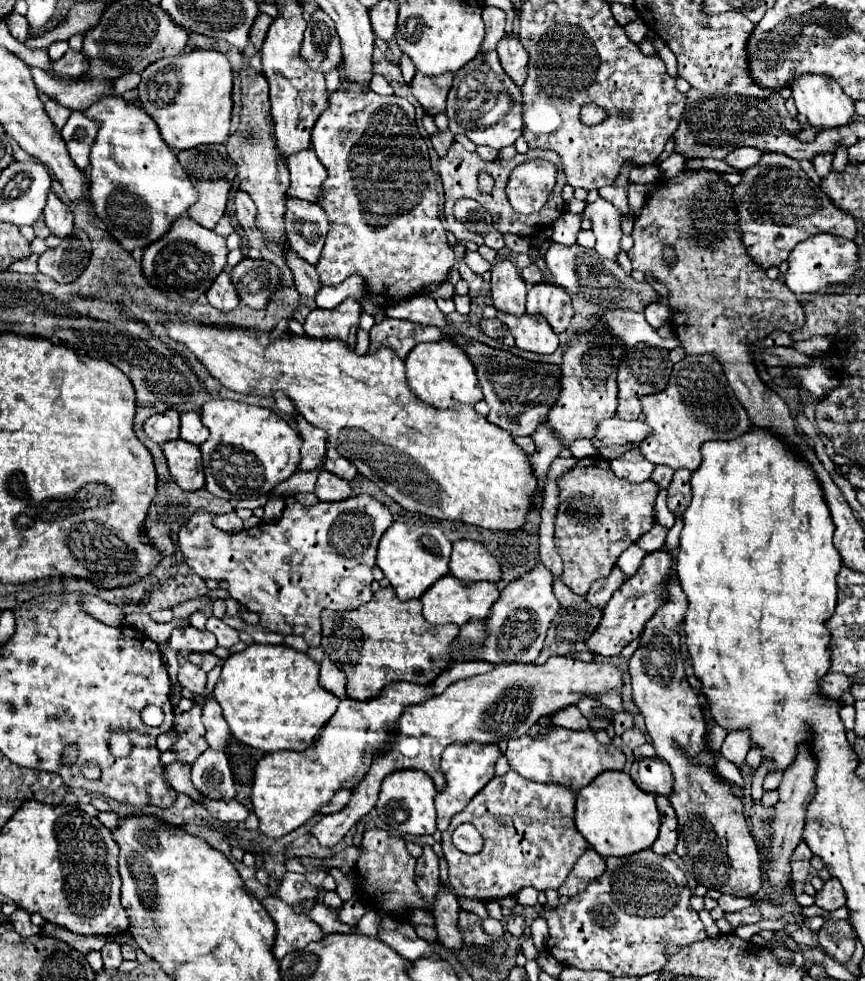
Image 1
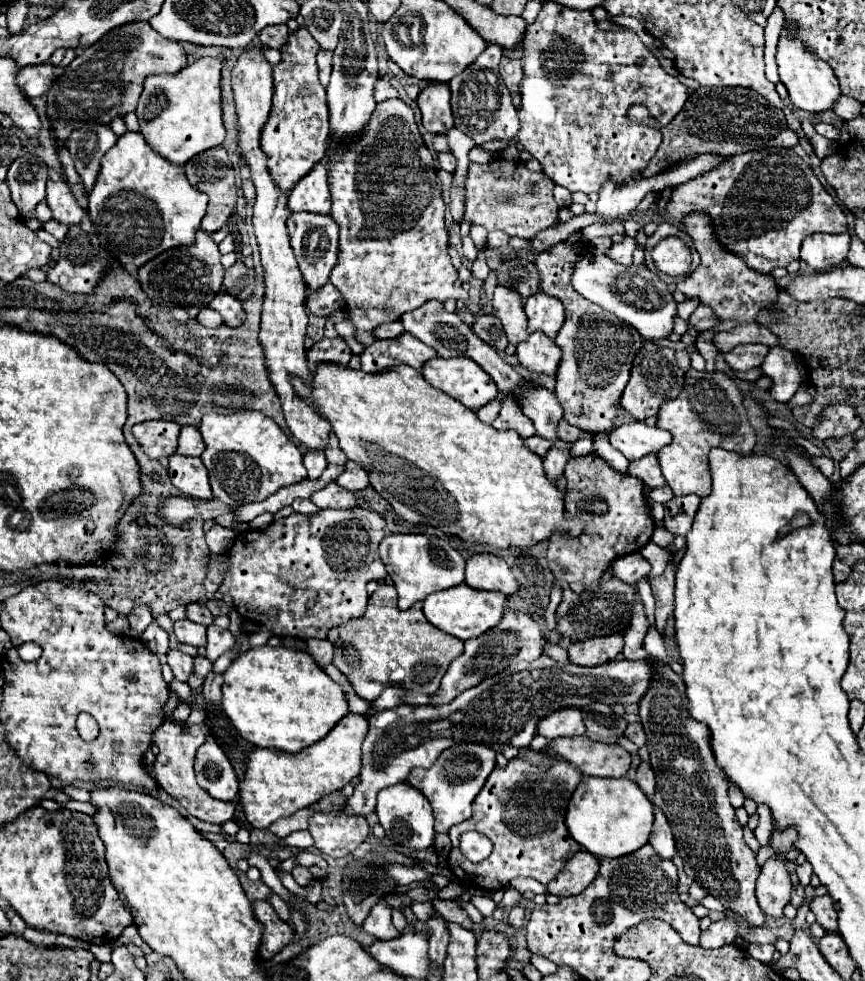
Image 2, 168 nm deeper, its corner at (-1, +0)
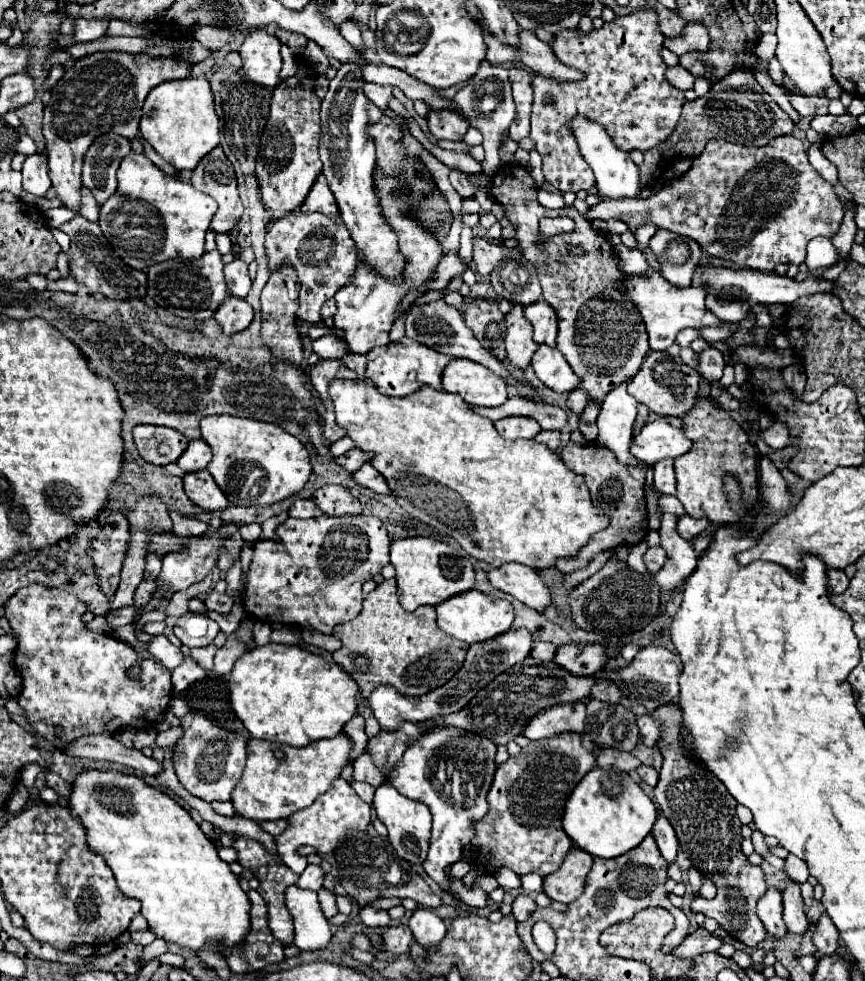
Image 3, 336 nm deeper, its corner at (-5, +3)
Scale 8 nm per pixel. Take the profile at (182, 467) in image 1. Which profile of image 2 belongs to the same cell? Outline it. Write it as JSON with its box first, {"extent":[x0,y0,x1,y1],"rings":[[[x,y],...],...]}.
{"extent":[169,453,213,499],"rings":[[[173,453],[173,457],[169,457],[169,477],[171,483],[187,497],[195,499],[213,497],[209,489],[207,469],[199,457],[181,457],[179,453]]]}

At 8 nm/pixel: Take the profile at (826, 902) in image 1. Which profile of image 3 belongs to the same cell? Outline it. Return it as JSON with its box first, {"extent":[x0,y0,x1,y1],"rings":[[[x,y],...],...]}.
{"extent":[813,914,839,956],"rings":[[[823,914],[821,920],[817,922],[817,928],[813,932],[813,944],[817,950],[815,954],[819,954],[819,956],[833,956],[837,946],[839,946],[837,928],[827,914]]]}

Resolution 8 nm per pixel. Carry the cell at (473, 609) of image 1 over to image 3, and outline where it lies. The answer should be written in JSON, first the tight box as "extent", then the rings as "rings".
{"extent":[435,590,515,644],"rings":[[[469,590],[465,594],[453,596],[453,598],[445,600],[443,604],[439,604],[435,610],[437,610],[437,624],[439,624],[439,628],[445,634],[449,634],[449,636],[453,636],[457,640],[463,640],[467,644],[485,642],[485,640],[495,638],[497,634],[505,634],[505,630],[511,628],[513,618],[515,618],[511,602],[485,596],[479,590]]]}

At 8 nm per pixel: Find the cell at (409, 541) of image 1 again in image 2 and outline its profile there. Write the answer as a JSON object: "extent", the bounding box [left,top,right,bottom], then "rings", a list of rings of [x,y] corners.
{"extent":[379,533,465,609],"rings":[[[391,533],[383,537],[379,553],[399,593],[401,609],[409,609],[413,603],[423,601],[427,595],[465,581],[465,559],[453,547],[435,543],[435,537],[427,533]]]}

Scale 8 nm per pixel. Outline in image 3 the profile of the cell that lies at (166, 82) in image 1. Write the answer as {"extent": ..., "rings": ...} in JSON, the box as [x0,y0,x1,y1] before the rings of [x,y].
{"extent":[139,76,219,170],"rings":[[[197,76],[159,84],[145,100],[139,132],[175,170],[193,170],[205,154],[219,146],[219,118],[213,108],[209,82]]]}

